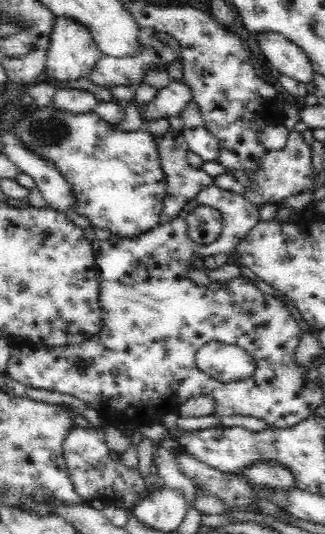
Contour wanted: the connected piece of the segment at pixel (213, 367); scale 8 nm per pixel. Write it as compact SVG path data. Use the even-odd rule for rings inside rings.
M212 341L199 348L197 353L198 368L220 382L246 380L256 370L256 360L233 344Z

